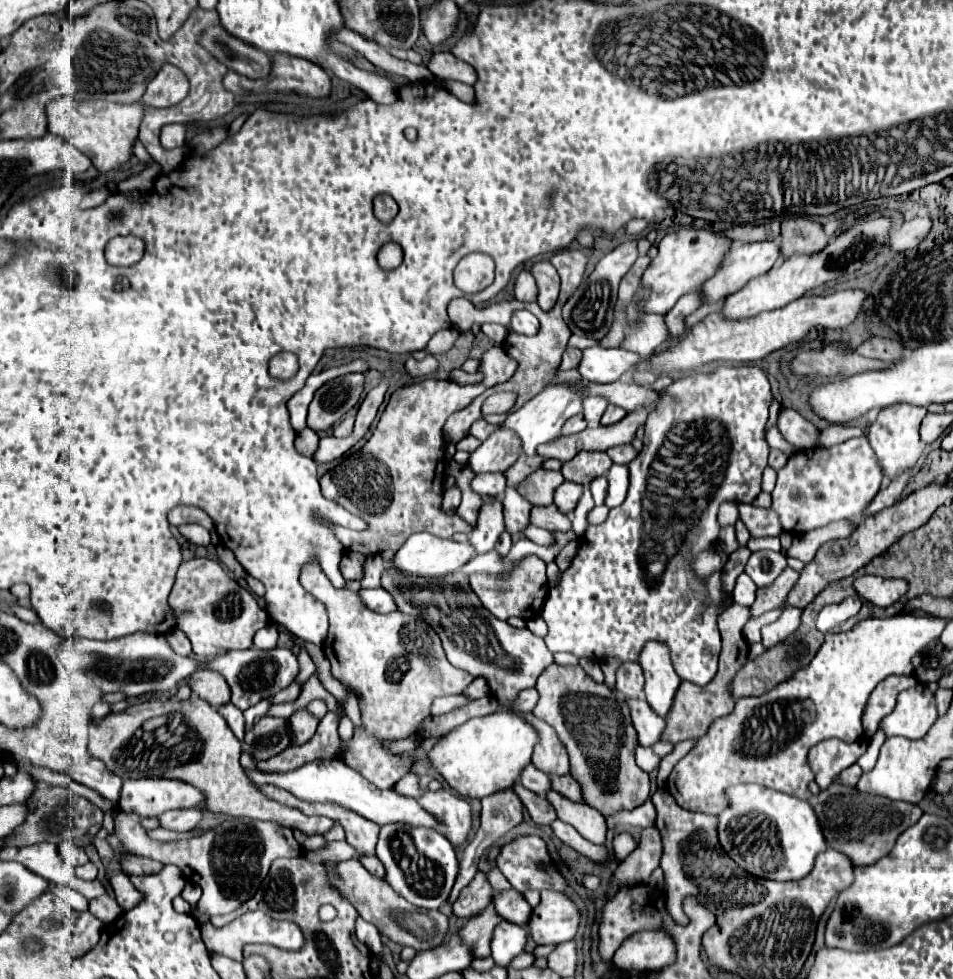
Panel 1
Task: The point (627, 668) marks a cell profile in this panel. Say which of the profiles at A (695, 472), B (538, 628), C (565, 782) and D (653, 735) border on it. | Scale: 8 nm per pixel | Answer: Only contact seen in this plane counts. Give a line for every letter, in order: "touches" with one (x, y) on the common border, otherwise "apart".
A: touches (629, 660)
B: apart
C: apart
D: touches (633, 697)

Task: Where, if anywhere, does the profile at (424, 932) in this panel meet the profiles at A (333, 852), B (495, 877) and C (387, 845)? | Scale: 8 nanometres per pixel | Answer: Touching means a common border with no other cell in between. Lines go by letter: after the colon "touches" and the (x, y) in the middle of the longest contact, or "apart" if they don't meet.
A: touches (346, 859)
B: apart
C: touches (409, 901)

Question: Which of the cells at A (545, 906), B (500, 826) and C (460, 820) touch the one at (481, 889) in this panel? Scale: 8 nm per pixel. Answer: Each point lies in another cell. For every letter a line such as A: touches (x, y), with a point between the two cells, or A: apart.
A: apart
B: touches (464, 887)
C: apart

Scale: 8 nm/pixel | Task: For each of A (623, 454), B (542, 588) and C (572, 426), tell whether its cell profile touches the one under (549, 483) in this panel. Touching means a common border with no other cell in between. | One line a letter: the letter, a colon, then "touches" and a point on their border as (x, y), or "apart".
A: apart
B: apart
C: apart

